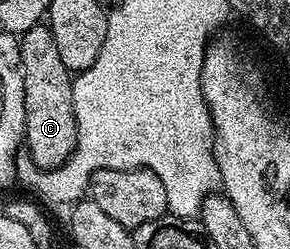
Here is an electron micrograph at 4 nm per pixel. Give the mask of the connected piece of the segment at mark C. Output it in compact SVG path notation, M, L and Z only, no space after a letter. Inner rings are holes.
M48 25L31 27L21 40L21 67L27 120L25 121L24 147L40 170L53 170L73 155L77 143L77 125L73 107L73 78L71 71L59 60L55 36Z

